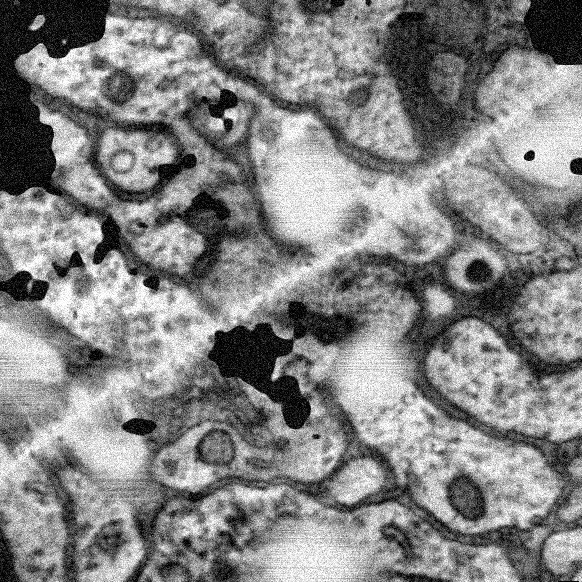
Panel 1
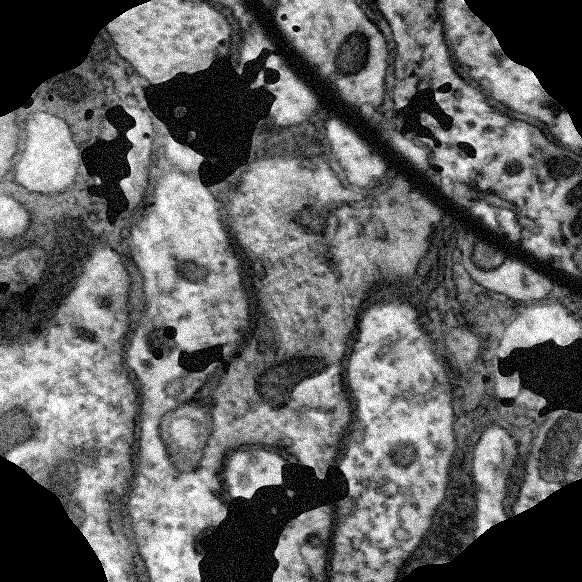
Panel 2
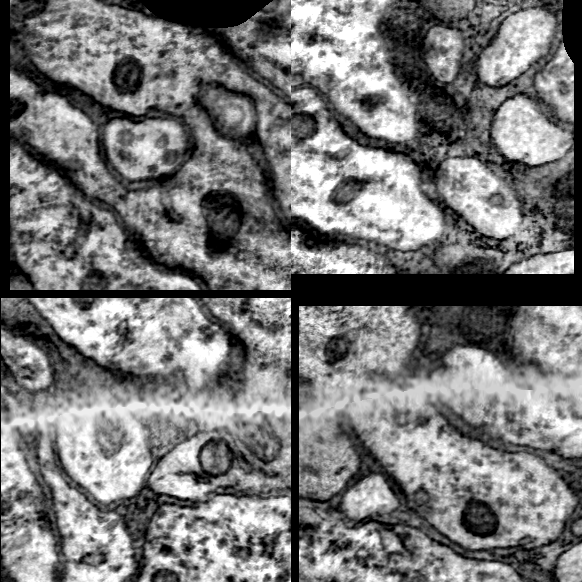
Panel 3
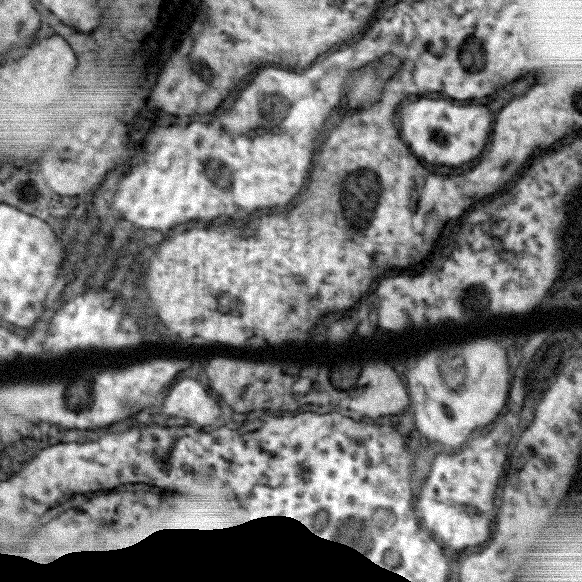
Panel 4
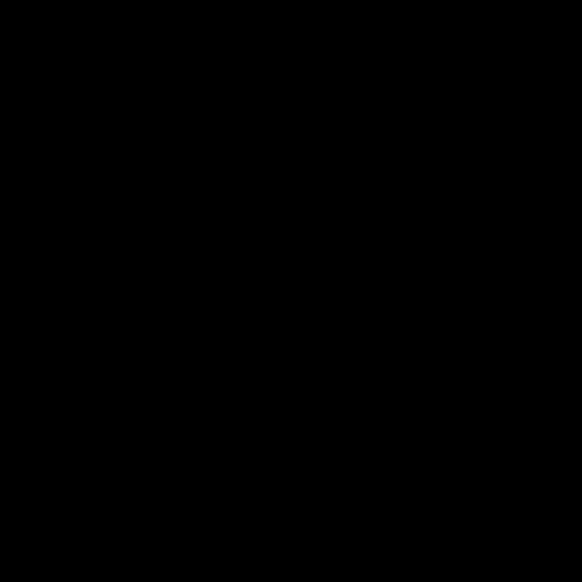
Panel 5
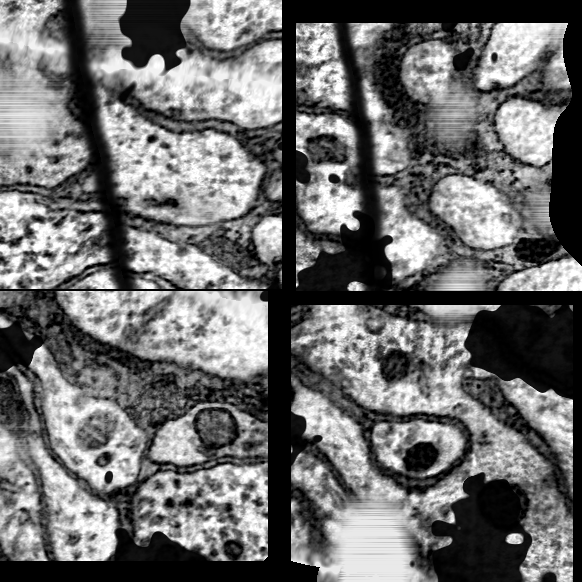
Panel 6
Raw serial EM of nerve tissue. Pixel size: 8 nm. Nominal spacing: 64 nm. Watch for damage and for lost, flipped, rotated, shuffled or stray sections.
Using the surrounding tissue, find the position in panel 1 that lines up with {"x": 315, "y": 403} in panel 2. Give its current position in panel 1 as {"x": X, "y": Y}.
{"x": 175, "y": 241}

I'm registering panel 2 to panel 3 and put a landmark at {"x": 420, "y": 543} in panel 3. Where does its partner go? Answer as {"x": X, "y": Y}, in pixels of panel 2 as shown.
{"x": 407, "y": 86}

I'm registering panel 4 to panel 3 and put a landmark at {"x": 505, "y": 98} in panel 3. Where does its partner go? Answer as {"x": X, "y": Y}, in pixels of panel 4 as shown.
{"x": 74, "y": 48}

